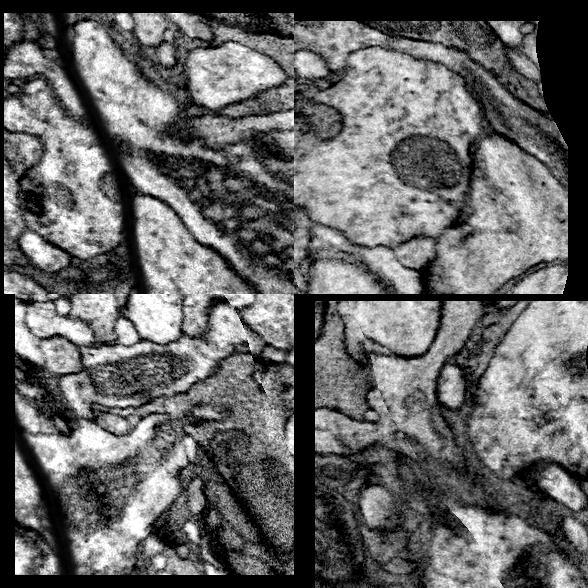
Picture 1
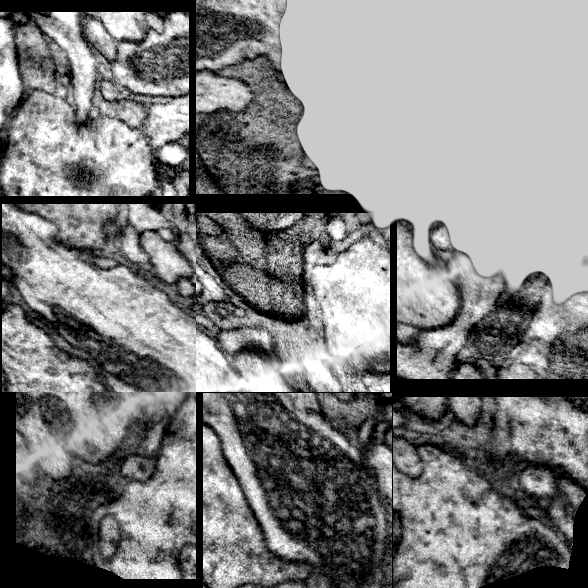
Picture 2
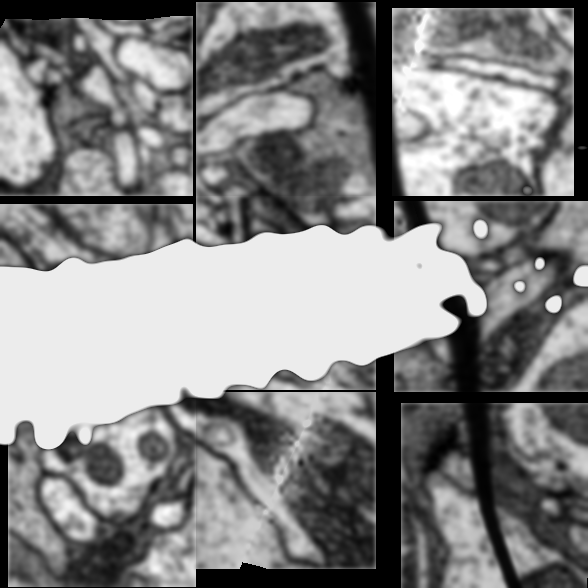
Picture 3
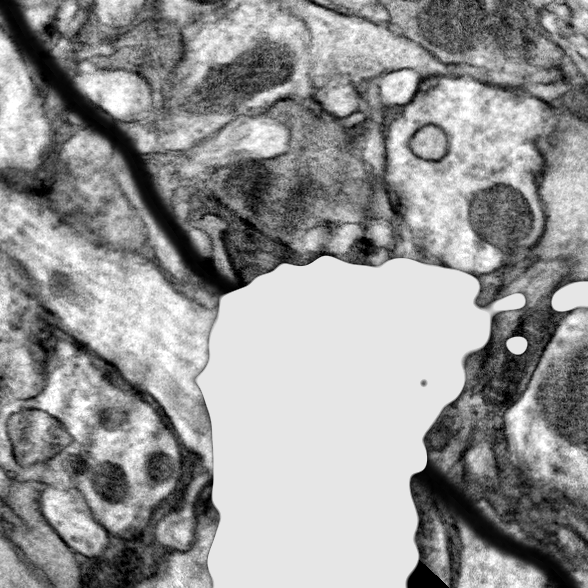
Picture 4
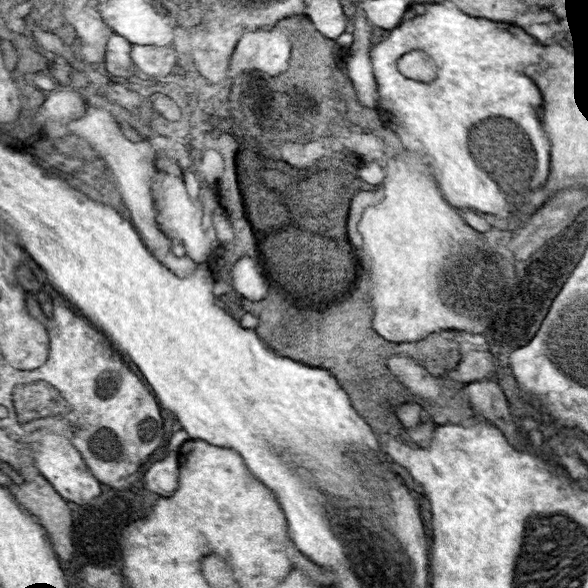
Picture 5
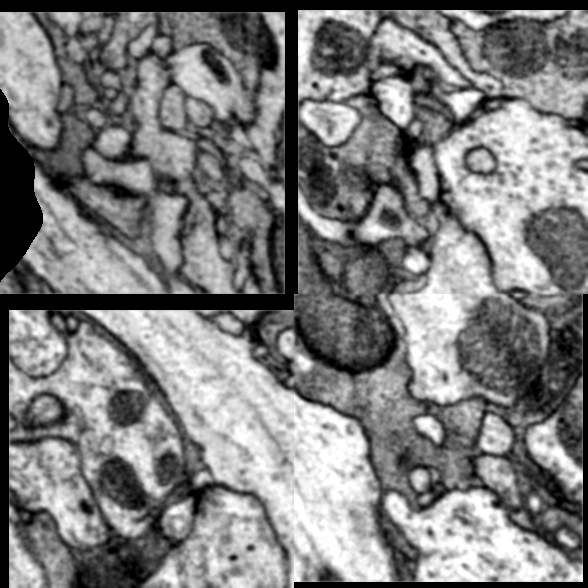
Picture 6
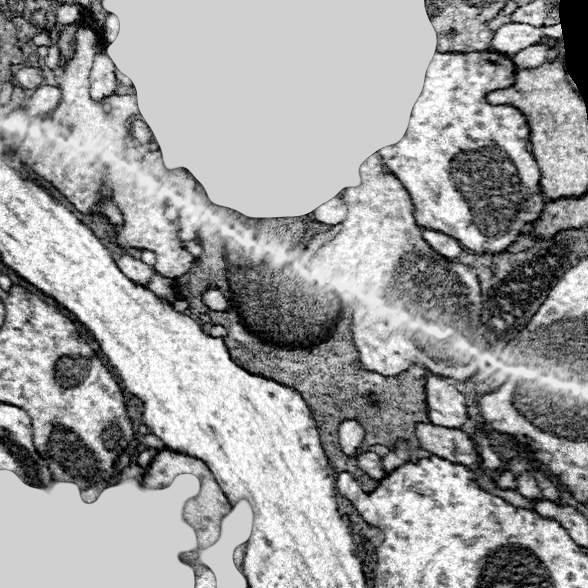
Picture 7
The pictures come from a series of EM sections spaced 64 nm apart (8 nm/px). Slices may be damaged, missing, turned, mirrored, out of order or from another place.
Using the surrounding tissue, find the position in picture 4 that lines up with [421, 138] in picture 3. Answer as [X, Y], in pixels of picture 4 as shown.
[445, 157]

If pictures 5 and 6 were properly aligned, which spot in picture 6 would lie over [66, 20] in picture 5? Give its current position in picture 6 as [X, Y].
[128, 61]

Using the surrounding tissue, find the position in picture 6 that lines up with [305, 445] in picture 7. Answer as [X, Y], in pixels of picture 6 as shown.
[354, 464]

